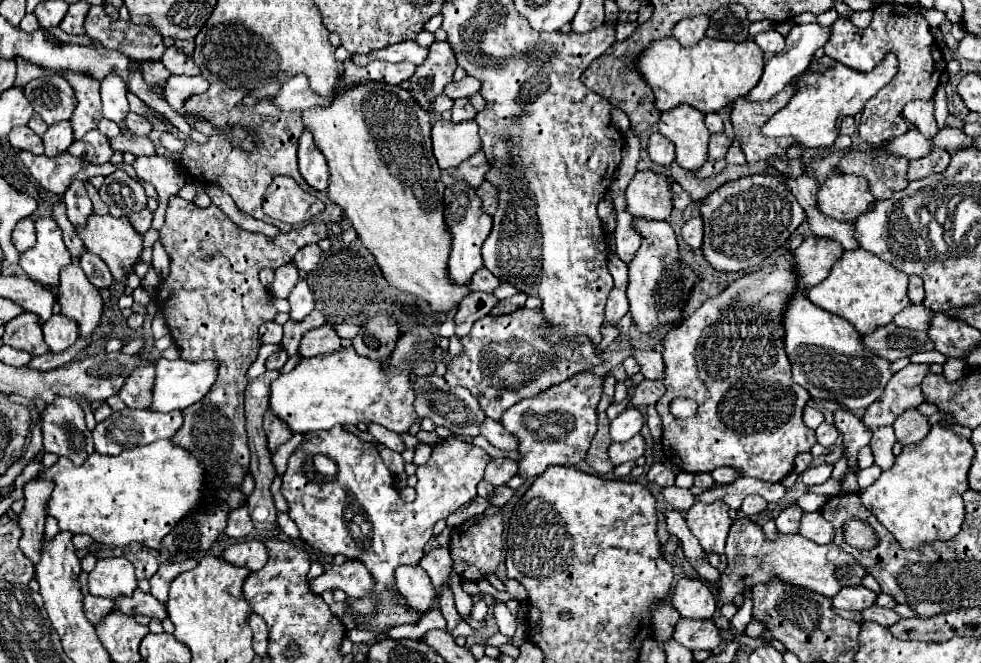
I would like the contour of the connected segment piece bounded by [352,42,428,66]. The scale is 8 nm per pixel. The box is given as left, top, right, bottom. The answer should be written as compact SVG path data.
M400 42L400 44L392 44L384 50L372 52L368 56L352 56L354 64L366 64L370 60L386 60L386 62L412 62L416 66L420 66L428 56L428 48L418 46L416 42Z

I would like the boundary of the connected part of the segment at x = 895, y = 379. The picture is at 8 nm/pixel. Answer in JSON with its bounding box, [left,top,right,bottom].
[862,364,930,430]

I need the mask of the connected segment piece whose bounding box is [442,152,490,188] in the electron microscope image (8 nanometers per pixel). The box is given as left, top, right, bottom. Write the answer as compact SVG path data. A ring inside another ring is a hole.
M476 152L474 156L464 160L460 166L444 170L442 180L446 186L450 186L452 182L458 182L458 180L466 180L472 188L478 188L484 182L484 176L488 170L490 170L490 164L488 164L484 152Z

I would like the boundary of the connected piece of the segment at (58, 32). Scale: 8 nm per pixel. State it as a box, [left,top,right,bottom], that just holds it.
[44,27,90,44]

